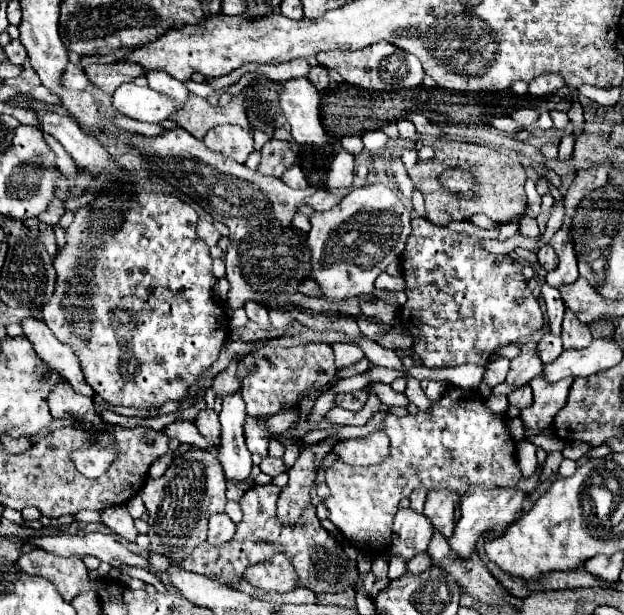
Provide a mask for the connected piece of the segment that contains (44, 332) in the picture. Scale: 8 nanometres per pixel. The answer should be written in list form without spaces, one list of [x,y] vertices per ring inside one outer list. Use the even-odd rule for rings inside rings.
[[[26,319],[22,323],[22,329],[24,329],[24,335],[26,339],[34,345],[34,351],[38,353],[38,357],[52,369],[56,369],[62,377],[66,377],[66,381],[72,385],[72,389],[76,393],[82,393],[82,395],[88,395],[88,397],[94,397],[94,389],[86,383],[84,379],[84,373],[80,369],[80,361],[78,357],[74,357],[74,351],[60,343],[54,333],[46,327],[44,321],[38,321],[38,319]]]

